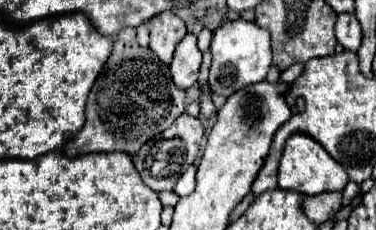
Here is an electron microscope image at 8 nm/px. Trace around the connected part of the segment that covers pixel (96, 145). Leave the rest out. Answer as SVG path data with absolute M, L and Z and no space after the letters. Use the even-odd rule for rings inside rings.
M126 27L114 37L112 53L102 67L86 103L86 123L82 131L64 145L66 157L84 153L122 151L136 155L140 147L162 133L184 111L186 91L180 91L170 77L166 63L160 63L148 47L136 43L136 29Z

